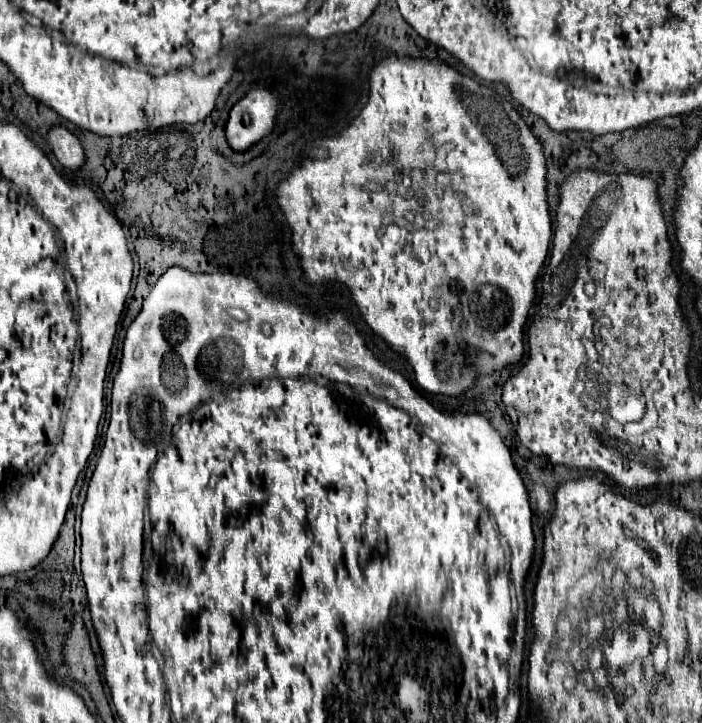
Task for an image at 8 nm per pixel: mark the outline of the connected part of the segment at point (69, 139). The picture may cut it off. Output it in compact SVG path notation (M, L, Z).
M58 126L58 128L52 128L50 130L50 144L52 144L52 150L54 150L54 156L58 158L58 162L76 172L84 166L84 150L78 142L78 138L74 134L70 134L66 128Z

